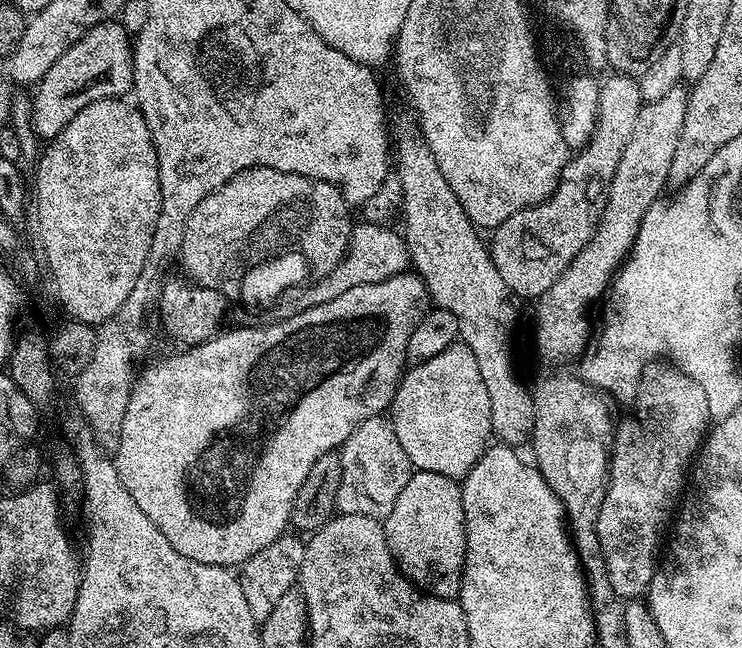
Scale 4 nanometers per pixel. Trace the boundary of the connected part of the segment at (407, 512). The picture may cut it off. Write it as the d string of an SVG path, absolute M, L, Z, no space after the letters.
M413 471L410 482L406 482L402 494L398 494L398 502L394 502L390 514L384 517L382 523L390 554L396 559L396 565L404 573L404 577L429 596L456 600L462 586L462 570L466 558L466 522L462 510L460 484L450 476Z

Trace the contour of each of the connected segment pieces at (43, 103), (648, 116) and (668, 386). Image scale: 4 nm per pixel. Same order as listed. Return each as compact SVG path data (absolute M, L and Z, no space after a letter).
M119 21L96 24L50 66L32 96L32 130L42 140L57 136L92 101L125 97L132 89L132 40Z
M671 88L662 98L641 103L630 142L626 142L626 150L622 150L622 162L618 162L618 170L608 187L608 201L590 242L535 305L536 348L548 360L580 358L589 347L588 307L609 291L620 265L632 252L646 210L661 199L660 191L668 184L670 162L674 162L674 150L688 109L688 92L682 89Z
M671 367L660 368L657 372L649 371L640 381L640 391L631 405L632 416L626 417L621 424L619 421L612 441L608 489L598 514L598 542L610 574L610 586L614 586L616 593L625 601L635 600L647 593L648 583L658 567L658 553L662 548L660 535L664 527L666 532L670 517L677 511L694 457L699 453L714 420L710 414L710 402L700 383L693 380L689 373L681 372L679 367Z

